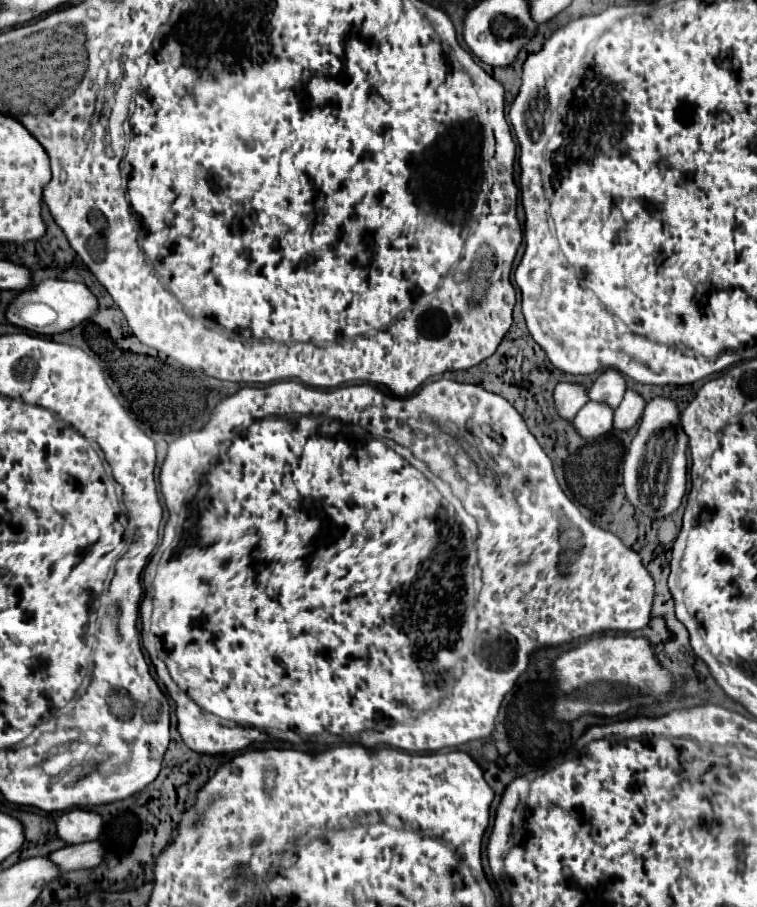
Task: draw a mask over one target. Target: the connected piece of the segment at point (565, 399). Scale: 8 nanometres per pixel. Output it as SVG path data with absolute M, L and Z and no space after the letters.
M560 382L554 390L554 400L556 400L558 416L572 420L590 398L588 398L586 386L574 384L574 382Z

